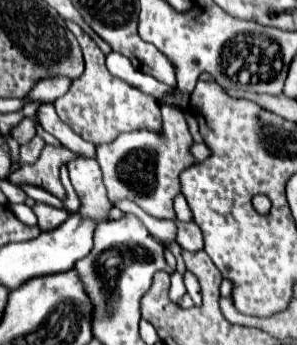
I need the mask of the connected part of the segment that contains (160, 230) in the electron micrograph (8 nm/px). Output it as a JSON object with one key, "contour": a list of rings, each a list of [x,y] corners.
{"contour":[[[127,199],[125,201],[119,201],[119,203],[113,203],[113,207],[121,209],[121,211],[135,213],[154,237],[166,243],[175,242],[177,226],[173,220],[154,218],[144,212],[133,201],[127,201]]]}

